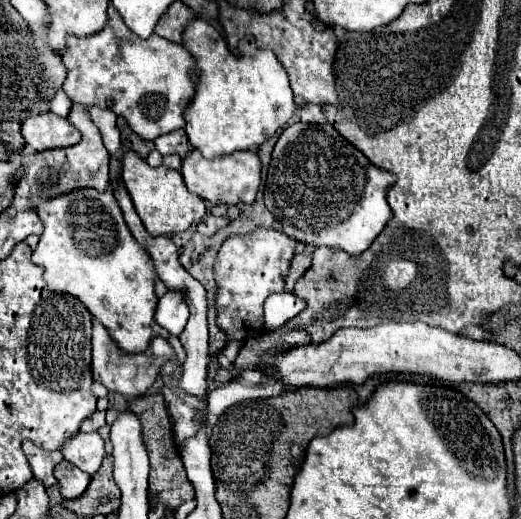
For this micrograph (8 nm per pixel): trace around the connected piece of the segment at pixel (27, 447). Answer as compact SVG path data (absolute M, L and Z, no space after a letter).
M30 440L22 442L22 452L28 458L28 464L32 468L34 478L38 478L44 486L54 486L56 478L52 476L52 470L62 460L62 452L60 450L46 452L46 450L34 446Z

